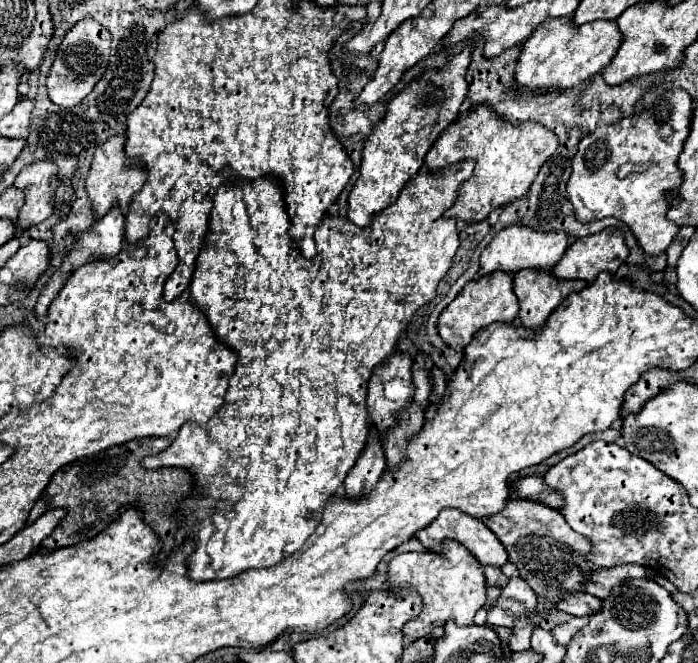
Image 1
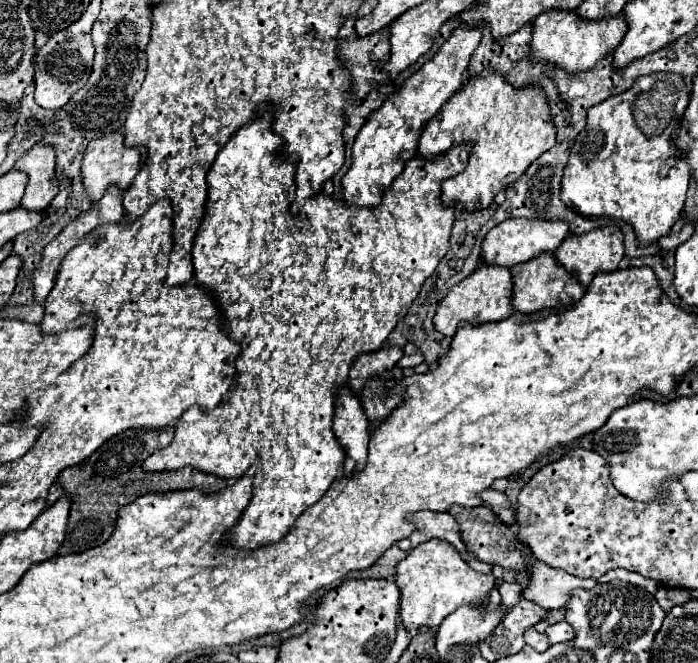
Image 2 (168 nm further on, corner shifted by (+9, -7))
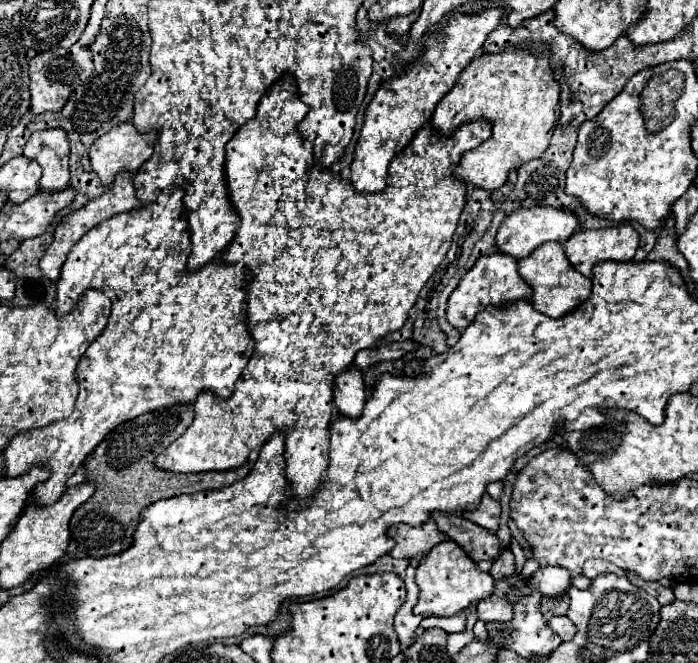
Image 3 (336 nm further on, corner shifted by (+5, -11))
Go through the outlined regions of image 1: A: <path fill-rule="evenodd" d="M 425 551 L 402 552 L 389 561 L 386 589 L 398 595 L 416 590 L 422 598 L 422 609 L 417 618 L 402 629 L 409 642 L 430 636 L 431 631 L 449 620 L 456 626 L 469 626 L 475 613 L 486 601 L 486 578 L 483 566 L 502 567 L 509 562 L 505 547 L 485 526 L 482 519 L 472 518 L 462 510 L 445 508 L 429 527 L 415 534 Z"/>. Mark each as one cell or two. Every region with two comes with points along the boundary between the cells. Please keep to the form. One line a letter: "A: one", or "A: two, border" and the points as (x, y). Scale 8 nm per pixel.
A: two, border (426, 549), (439, 552), (443, 543), (450, 538), (460, 543), (482, 566)

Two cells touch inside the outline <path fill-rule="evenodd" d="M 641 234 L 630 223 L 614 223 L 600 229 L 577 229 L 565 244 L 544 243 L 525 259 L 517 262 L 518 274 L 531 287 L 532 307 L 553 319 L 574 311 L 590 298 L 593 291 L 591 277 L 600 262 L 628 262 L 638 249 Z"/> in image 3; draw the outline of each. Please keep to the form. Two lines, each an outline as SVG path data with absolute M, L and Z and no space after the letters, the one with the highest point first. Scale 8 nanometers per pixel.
M614 223L600 229L577 229L572 238L563 244L563 249L568 262L576 271L591 279L595 266L600 262L628 262L633 259L638 249L641 234L634 230L630 223Z
M555 242L544 243L544 246L538 247L528 257L518 261L517 267L518 274L531 287L532 295L529 302L532 307L553 319L574 311L578 305L584 303L592 294L593 283L591 279L584 277L568 262L563 244Z

